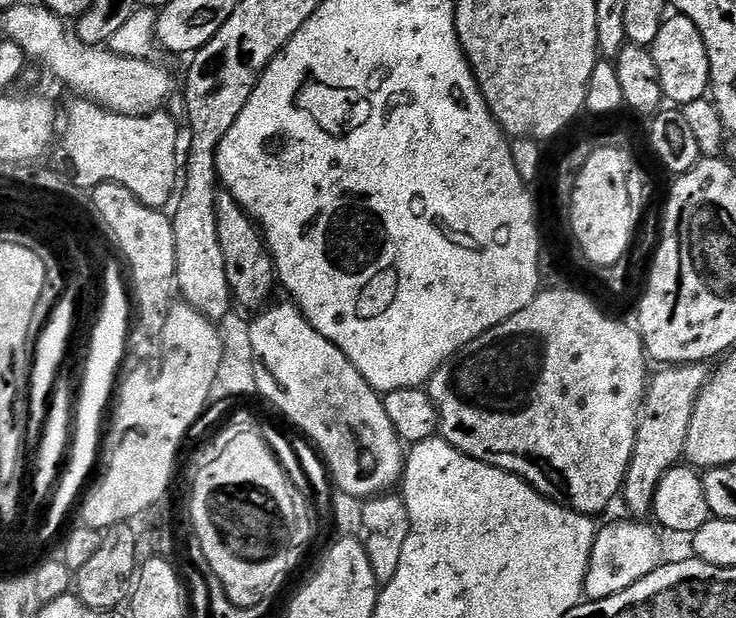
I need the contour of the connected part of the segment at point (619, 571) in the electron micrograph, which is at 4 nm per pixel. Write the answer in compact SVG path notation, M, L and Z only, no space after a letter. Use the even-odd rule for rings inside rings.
M627 519L616 520L613 524L606 525L605 528L603 525L596 533L588 563L588 573L584 579L584 596L588 600L610 598L614 594L634 586L634 582L646 578L646 574L659 568L665 559L664 544L660 541L659 536L661 533L651 523L648 525L644 524L648 522Z

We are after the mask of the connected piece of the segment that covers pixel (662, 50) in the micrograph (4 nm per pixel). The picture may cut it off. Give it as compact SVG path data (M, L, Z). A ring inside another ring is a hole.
M679 14L669 15L662 30L658 30L658 38L654 38L650 51L658 66L658 78L662 82L665 101L684 106L680 104L692 104L709 95L712 83L710 58L706 54L706 42L690 18Z

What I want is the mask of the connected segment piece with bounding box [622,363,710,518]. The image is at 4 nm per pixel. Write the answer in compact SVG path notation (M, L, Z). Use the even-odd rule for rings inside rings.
M707 363L674 364L656 371L651 373L644 395L634 454L630 458L622 489L622 501L624 500L625 506L633 512L629 513L636 518L647 517L644 515L652 512L658 482L662 482L664 475L685 459L686 434L690 434L690 418L694 414L700 391L707 386L710 375Z

